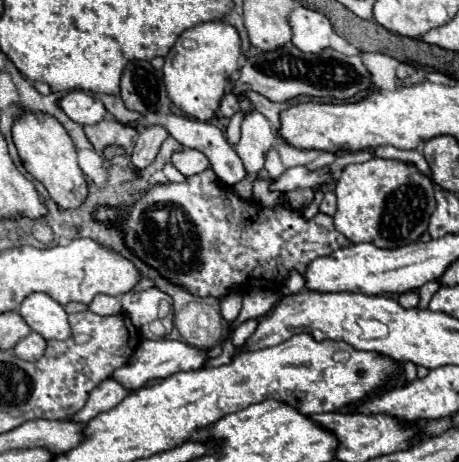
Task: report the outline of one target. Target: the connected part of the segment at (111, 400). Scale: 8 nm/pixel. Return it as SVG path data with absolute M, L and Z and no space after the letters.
M108 378L104 380L100 386L96 386L86 402L86 406L74 414L72 420L78 420L78 422L84 422L88 424L88 420L96 418L98 414L102 412L108 412L112 408L116 408L116 404L120 404L120 400L124 400L124 396L128 396L132 390L124 388L120 382L116 382L114 378Z

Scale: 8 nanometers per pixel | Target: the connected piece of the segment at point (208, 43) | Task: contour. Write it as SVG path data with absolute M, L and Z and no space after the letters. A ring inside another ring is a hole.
M212 20L186 30L166 56L164 84L170 100L190 118L210 120L220 106L220 98L228 88L228 80L238 72L240 36L238 30L222 20Z

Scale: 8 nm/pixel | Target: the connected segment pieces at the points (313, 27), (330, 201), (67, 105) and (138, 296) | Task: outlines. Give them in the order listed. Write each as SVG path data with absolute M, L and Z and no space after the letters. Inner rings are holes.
M298 6L290 14L290 26L294 32L292 44L302 52L316 54L330 46L330 36L334 30L324 14Z
M326 192L322 204L320 204L320 212L328 214L328 216L334 216L336 212L336 194L334 192Z
M82 90L68 92L60 100L60 106L70 120L74 120L76 124L82 124L82 126L84 124L96 124L106 114L104 104L100 102L100 98L96 98L88 92L82 92Z
M148 288L144 292L126 292L122 294L122 310L132 320L132 324L146 336L154 338L154 334L148 330L148 324L158 318L158 306L162 300L170 302L170 296L156 288Z

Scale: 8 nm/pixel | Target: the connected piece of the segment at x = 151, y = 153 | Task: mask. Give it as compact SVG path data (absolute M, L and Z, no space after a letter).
M160 124L142 128L140 134L138 134L138 140L136 140L136 146L134 146L134 150L132 150L132 156L130 156L132 166L136 166L136 168L148 166L148 164L156 158L162 142L164 142L168 136L170 136L168 130L166 130L164 126L160 126Z

